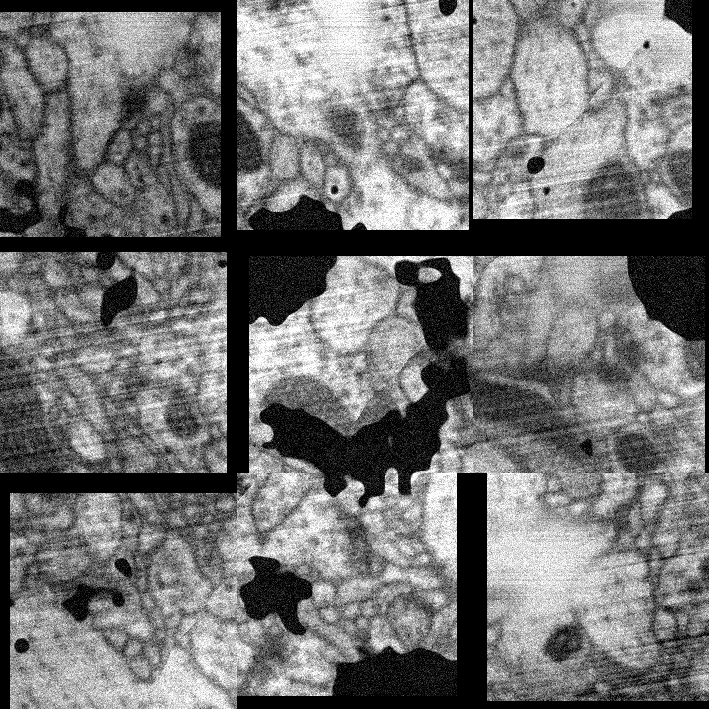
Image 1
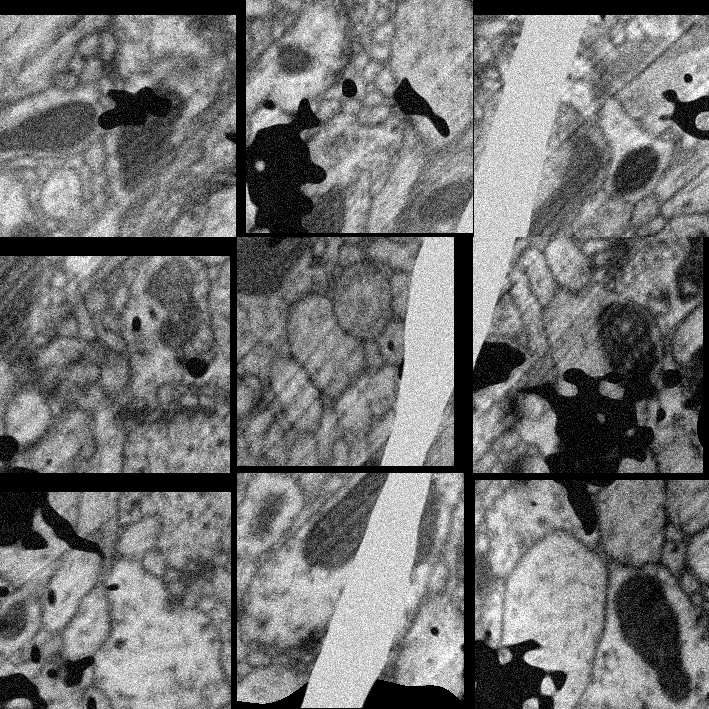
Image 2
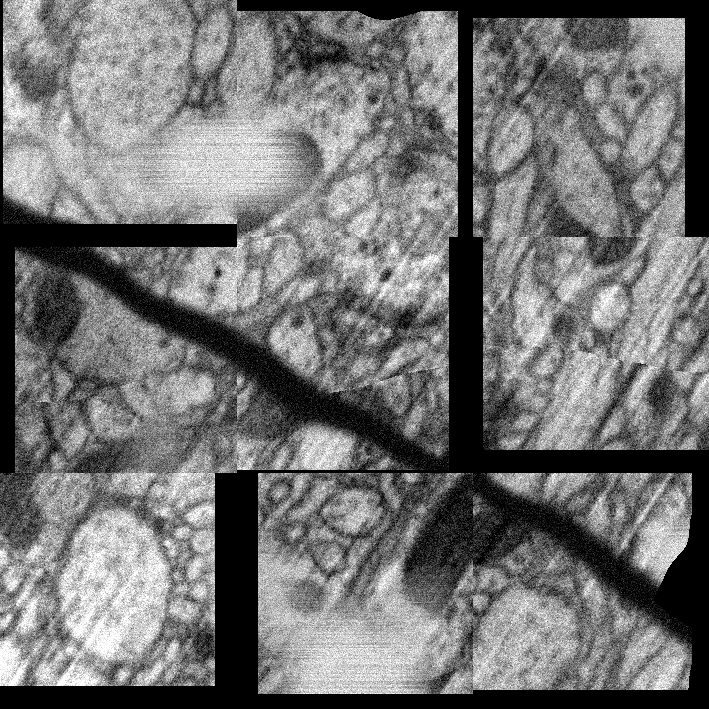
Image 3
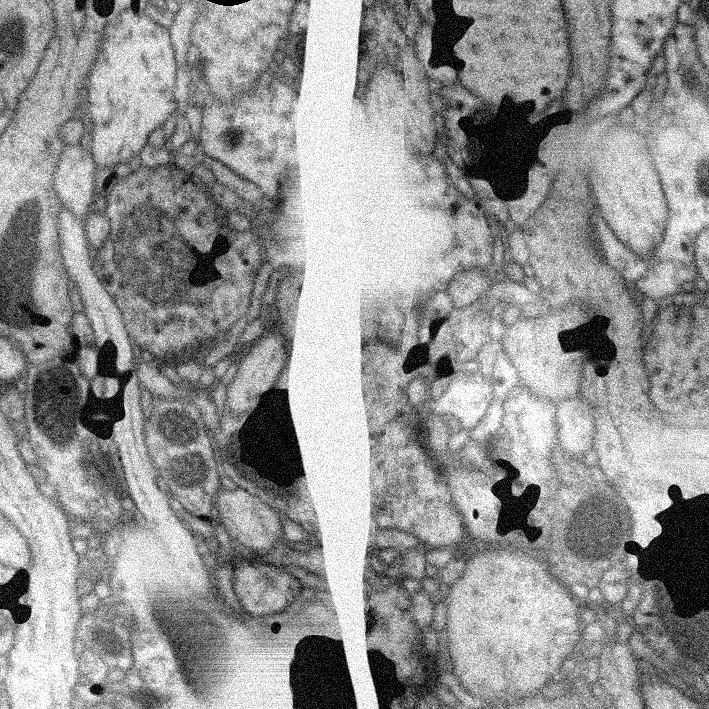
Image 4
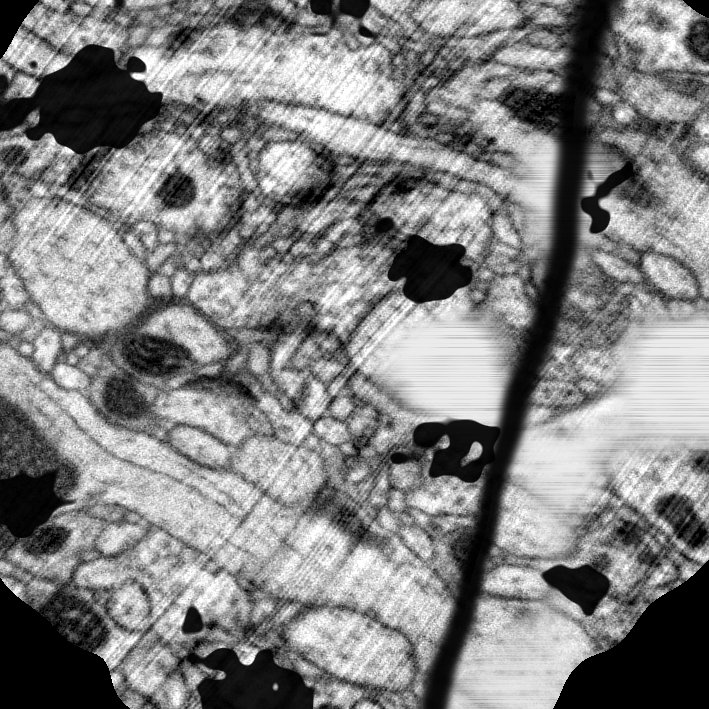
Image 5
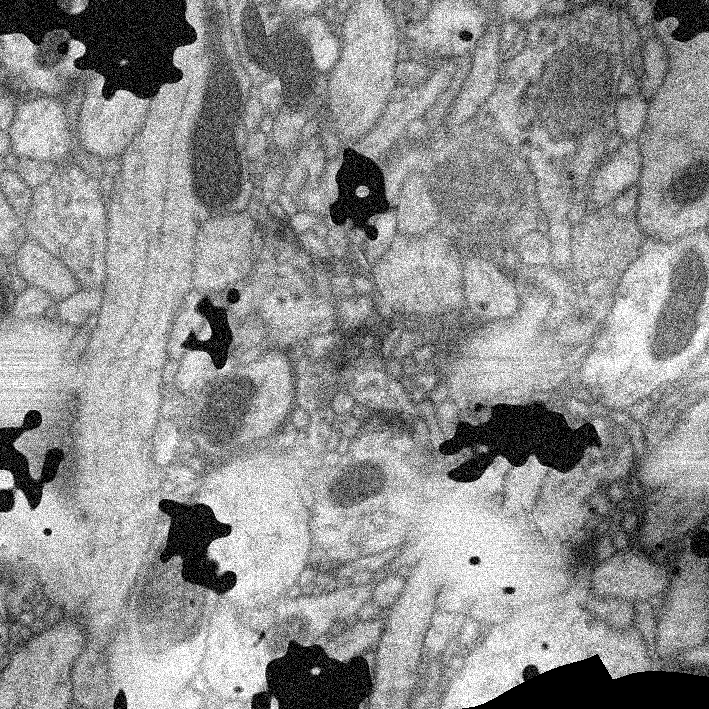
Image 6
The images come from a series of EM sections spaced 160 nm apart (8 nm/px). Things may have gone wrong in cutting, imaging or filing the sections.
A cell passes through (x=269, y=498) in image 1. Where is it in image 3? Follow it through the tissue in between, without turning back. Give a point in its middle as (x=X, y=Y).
(x=359, y=511)

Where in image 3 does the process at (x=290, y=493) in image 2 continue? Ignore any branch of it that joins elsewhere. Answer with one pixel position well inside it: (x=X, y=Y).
(x=351, y=192)

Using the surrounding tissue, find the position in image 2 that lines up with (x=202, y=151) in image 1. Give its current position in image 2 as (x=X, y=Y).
(x=247, y=521)

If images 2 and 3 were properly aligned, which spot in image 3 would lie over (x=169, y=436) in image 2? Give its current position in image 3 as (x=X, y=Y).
(x=437, y=290)

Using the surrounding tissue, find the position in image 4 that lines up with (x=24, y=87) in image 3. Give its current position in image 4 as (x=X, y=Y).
(x=616, y=55)

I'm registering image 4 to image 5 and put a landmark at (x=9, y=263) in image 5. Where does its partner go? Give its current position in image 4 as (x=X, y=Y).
(x=551, y=699)

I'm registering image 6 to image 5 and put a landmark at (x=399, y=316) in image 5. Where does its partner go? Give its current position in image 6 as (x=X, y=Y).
(x=430, y=281)

